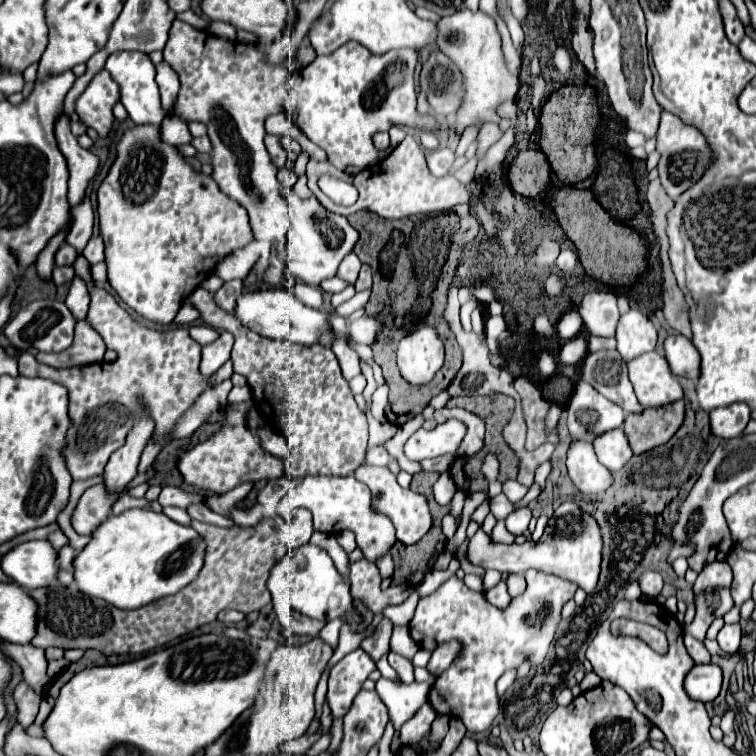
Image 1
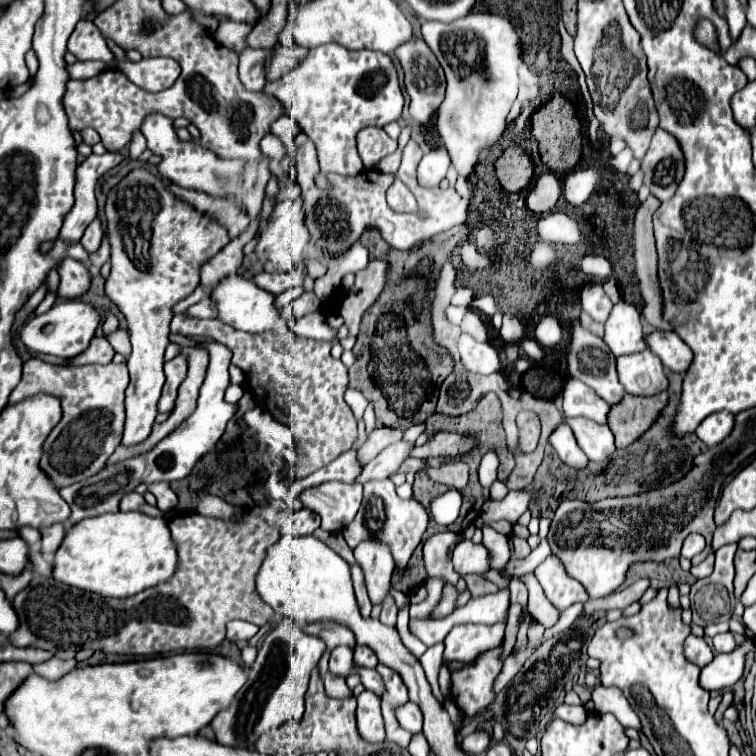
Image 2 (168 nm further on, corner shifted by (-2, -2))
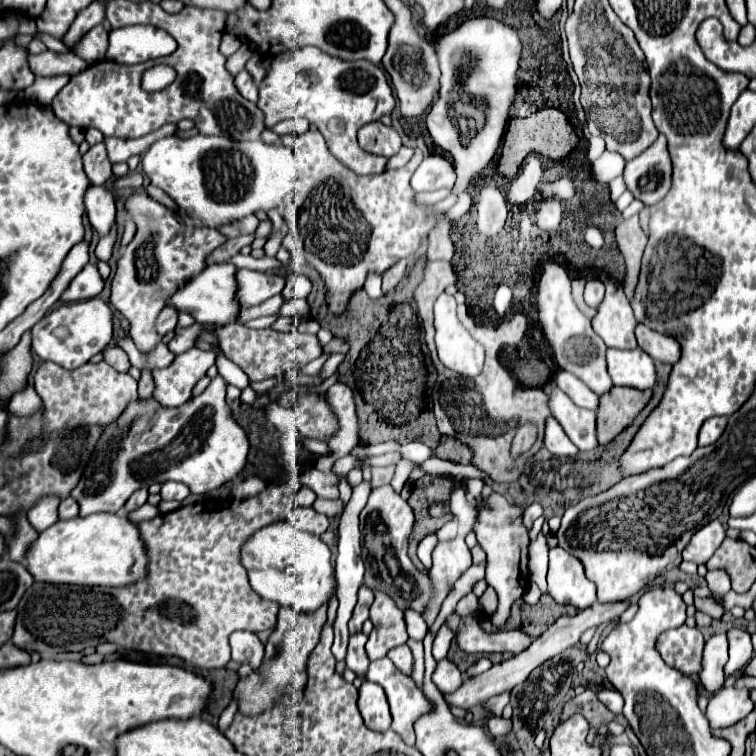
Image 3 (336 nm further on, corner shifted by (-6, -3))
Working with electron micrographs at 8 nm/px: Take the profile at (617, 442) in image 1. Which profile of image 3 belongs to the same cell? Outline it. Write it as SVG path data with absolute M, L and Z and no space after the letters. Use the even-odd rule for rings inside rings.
M553 389L549 397L553 417L563 425L567 437L579 447L579 451L593 451L599 447L597 441L597 417L593 411L579 409L563 391Z

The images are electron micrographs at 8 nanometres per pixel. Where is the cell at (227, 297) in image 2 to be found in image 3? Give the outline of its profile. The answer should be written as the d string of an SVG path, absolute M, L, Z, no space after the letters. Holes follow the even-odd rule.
M233 263L209 265L195 279L187 281L169 299L169 305L177 307L177 311L187 311L201 325L229 325L229 323L235 323L239 319L241 311L245 311L245 307L239 303L235 273L237 273L237 267Z

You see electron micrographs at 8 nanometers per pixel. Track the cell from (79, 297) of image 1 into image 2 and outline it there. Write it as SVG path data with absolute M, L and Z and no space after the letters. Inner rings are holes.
M105 235L100 248L90 254L89 261L89 272L90 274L99 274L101 267L104 263L110 259L110 245L107 236Z

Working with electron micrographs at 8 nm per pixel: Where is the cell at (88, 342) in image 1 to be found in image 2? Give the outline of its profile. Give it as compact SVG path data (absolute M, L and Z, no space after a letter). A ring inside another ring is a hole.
M95 336L89 344L89 348L79 354L75 360L71 360L73 366L83 366L83 364L109 364L115 356L115 350L103 336Z

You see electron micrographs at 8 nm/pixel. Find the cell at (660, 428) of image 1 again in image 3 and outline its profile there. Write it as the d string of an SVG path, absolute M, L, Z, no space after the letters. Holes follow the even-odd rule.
M613 387L603 395L597 411L599 443L609 445L619 433L623 433L645 409L651 397L651 391L635 391L631 387Z

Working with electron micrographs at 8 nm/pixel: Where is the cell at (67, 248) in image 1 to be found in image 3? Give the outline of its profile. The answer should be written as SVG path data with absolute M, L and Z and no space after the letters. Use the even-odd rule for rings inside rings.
M87 263L87 267L83 267L79 271L79 275L75 275L75 279L69 283L67 291L63 291L61 301L63 303L83 301L83 299L99 295L101 289L103 289L103 279L101 279L97 267L91 265L91 263Z

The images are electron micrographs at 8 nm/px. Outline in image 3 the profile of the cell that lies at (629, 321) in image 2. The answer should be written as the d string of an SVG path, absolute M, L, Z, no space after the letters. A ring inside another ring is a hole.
M607 279L605 281L605 301L599 305L597 315L593 319L595 333L605 341L607 347L613 349L635 349L635 327L639 325L629 299L625 297L623 289Z

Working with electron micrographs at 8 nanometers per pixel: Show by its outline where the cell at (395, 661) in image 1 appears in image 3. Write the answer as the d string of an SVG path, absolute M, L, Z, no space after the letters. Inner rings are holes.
M377 659L375 663L369 665L367 679L381 685L389 707L393 715L391 729L407 743L415 743L415 733L413 733L413 723L419 715L429 713L431 705L425 701L423 691L409 679L407 675L401 675L401 671L387 659Z

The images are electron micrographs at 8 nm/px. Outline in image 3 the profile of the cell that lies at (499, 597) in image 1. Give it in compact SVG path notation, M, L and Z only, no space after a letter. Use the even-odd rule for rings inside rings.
M469 613L461 619L457 627L457 645L465 653L521 653L529 643L531 637L523 631L497 631L487 633L479 625L477 613Z

